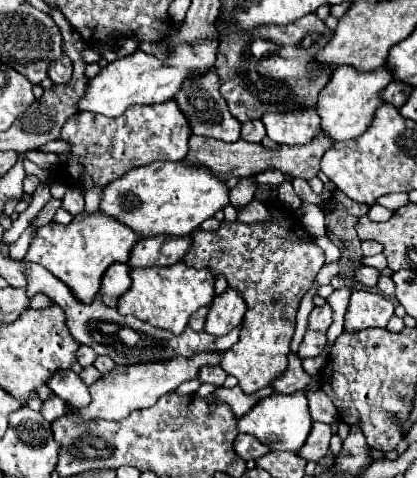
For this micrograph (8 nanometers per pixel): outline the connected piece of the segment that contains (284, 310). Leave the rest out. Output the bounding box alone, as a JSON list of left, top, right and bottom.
[182,204,324,394]

